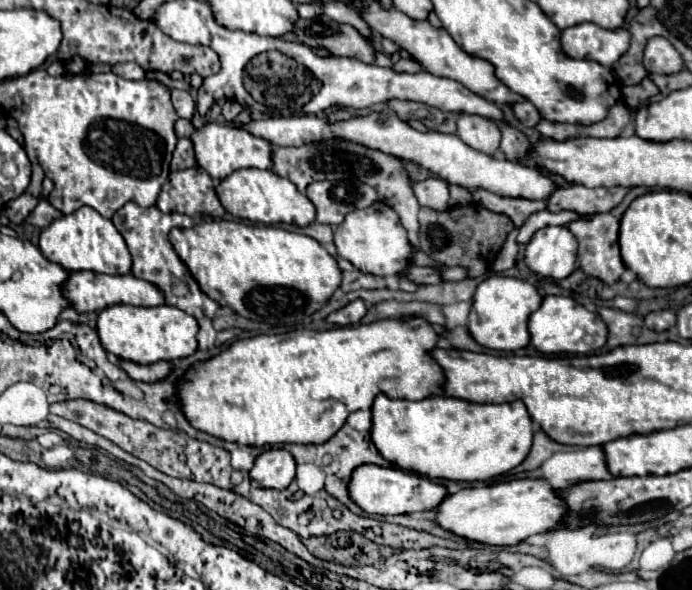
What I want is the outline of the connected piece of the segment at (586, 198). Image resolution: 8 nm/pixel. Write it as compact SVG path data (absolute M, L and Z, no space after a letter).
M572 184L570 188L556 188L556 192L548 198L550 212L572 210L576 214L600 214L610 212L614 206L622 202L628 188L612 186L612 188L586 188L580 184Z

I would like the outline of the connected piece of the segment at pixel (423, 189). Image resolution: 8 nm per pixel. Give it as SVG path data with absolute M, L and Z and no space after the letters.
M428 178L424 182L414 184L414 196L420 206L428 206L436 212L444 212L448 204L448 188L442 178Z

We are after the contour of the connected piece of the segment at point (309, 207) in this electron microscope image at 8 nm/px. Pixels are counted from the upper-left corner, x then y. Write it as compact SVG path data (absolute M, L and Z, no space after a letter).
M244 168L244 170L236 170L232 172L228 178L224 178L218 188L216 188L222 206L236 218L246 218L250 222L260 222L260 224L294 224L294 226L308 226L316 220L316 208L310 202L310 198L302 192L298 192L298 188L294 188L294 184L290 184L290 180L280 178L278 174L274 174L272 170L258 170L258 168Z

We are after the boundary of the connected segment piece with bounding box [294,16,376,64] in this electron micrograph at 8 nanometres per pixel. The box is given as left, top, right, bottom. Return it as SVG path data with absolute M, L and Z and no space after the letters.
M316 16L312 20L298 20L294 34L302 44L312 48L326 48L334 56L348 56L372 64L376 50L370 40L366 40L356 28L330 20L328 16Z

